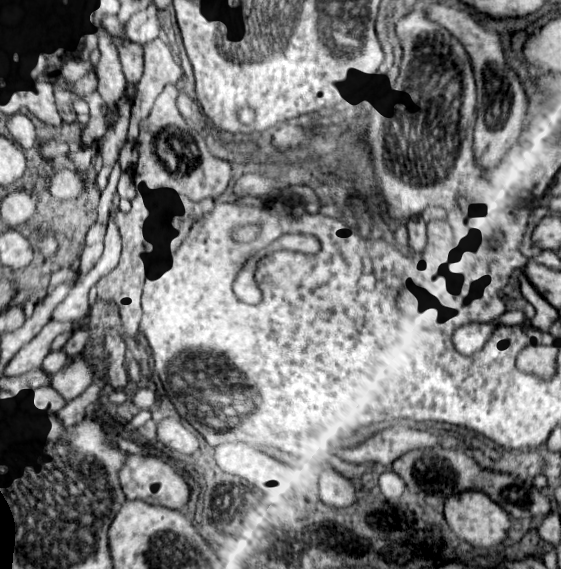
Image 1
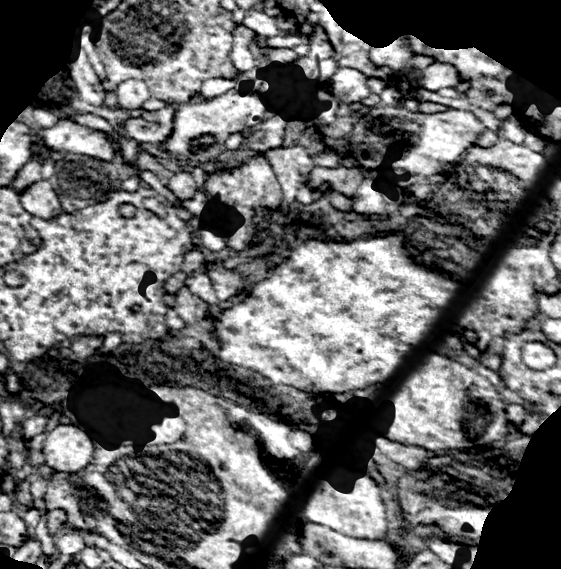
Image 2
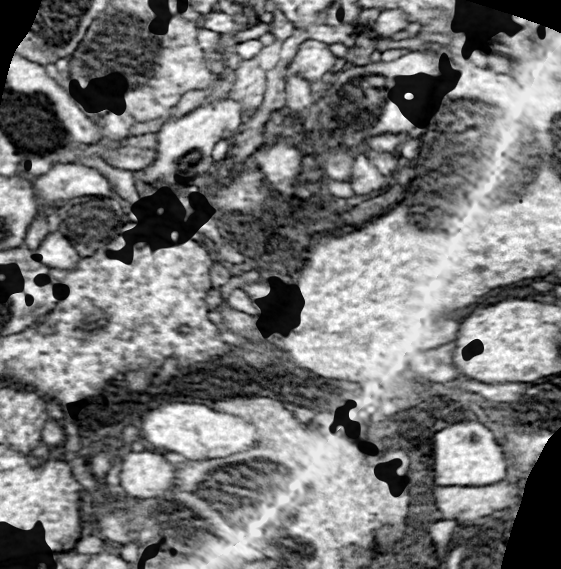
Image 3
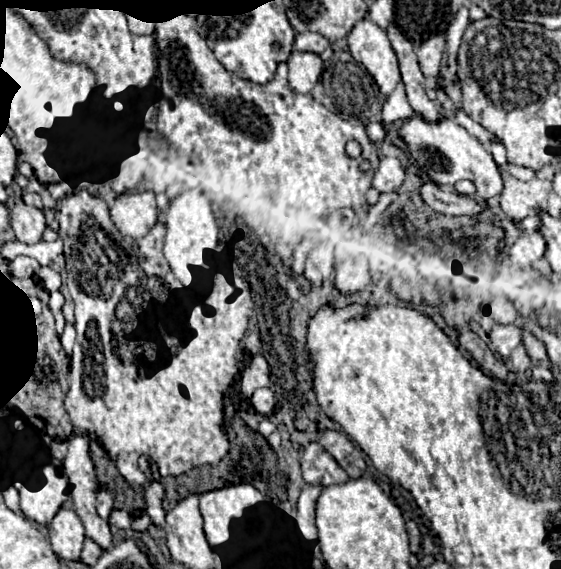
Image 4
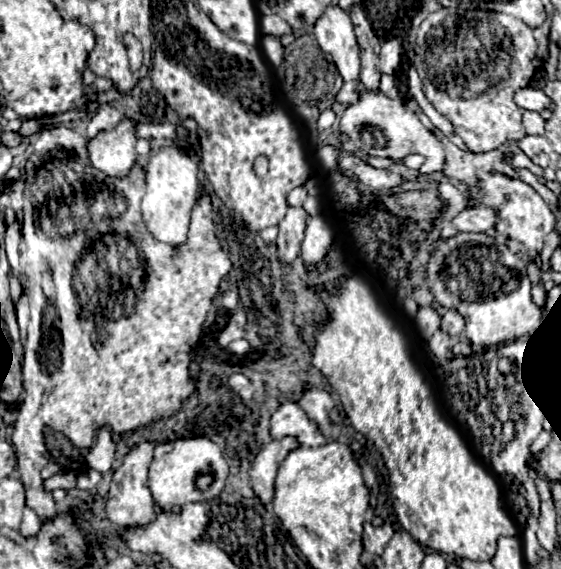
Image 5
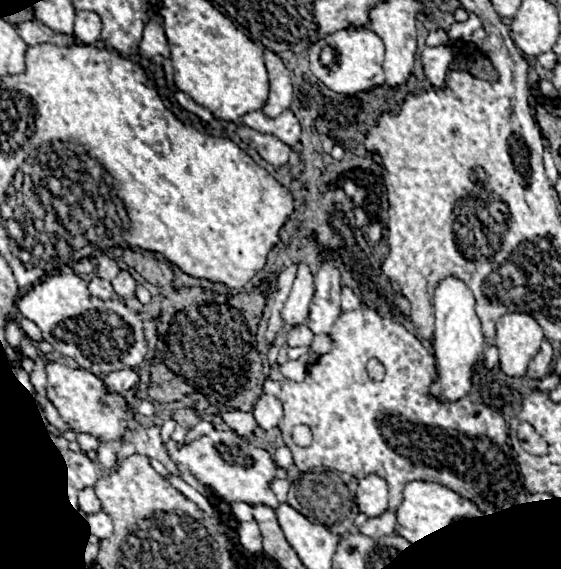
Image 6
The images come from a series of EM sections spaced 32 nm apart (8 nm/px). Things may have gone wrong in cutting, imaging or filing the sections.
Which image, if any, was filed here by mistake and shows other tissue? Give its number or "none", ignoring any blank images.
1

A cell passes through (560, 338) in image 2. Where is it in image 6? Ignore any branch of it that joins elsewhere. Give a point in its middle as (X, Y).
(87, 27)

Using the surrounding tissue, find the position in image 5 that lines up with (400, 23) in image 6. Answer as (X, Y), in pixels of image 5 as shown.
(121, 497)

